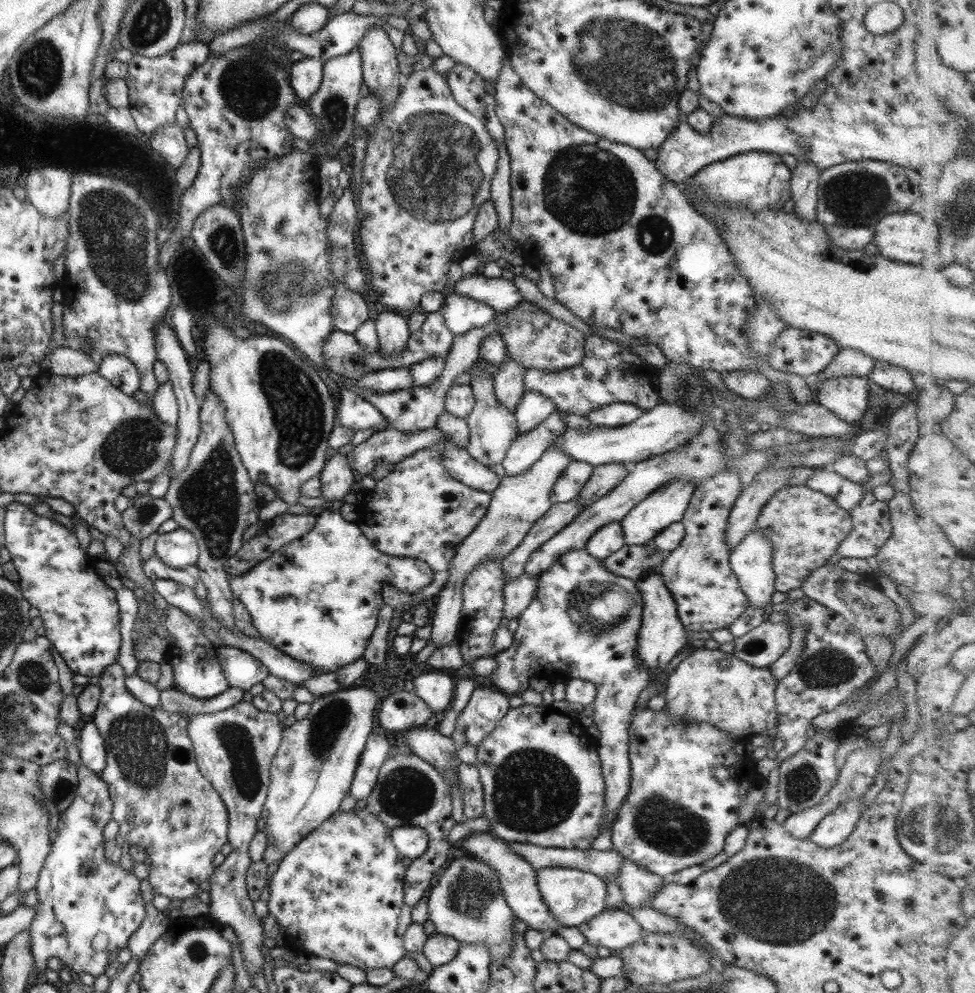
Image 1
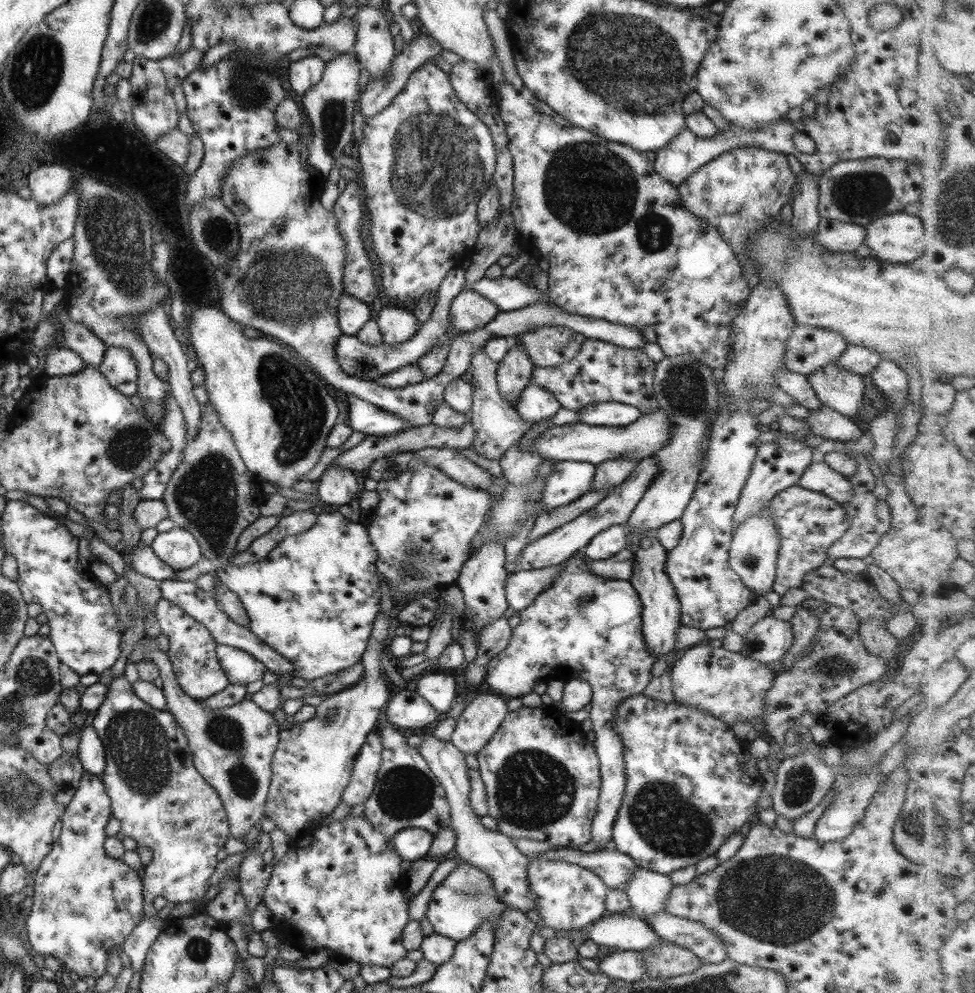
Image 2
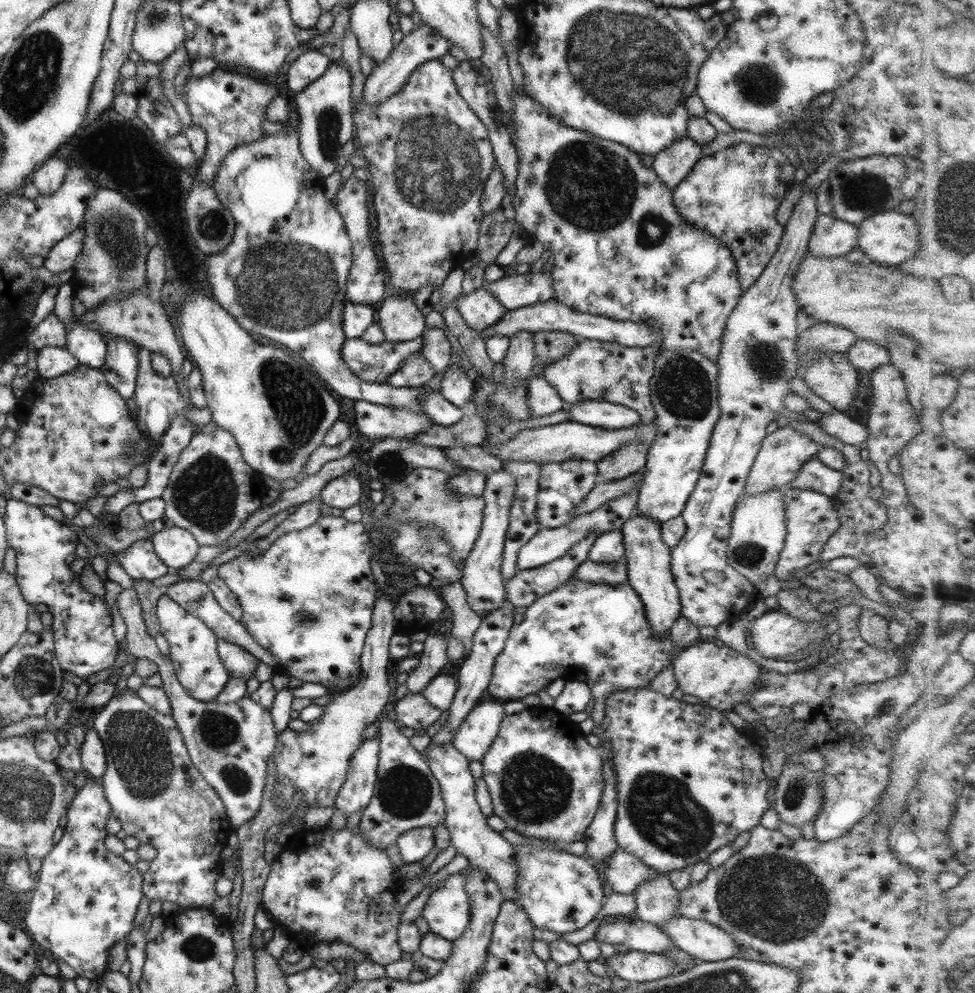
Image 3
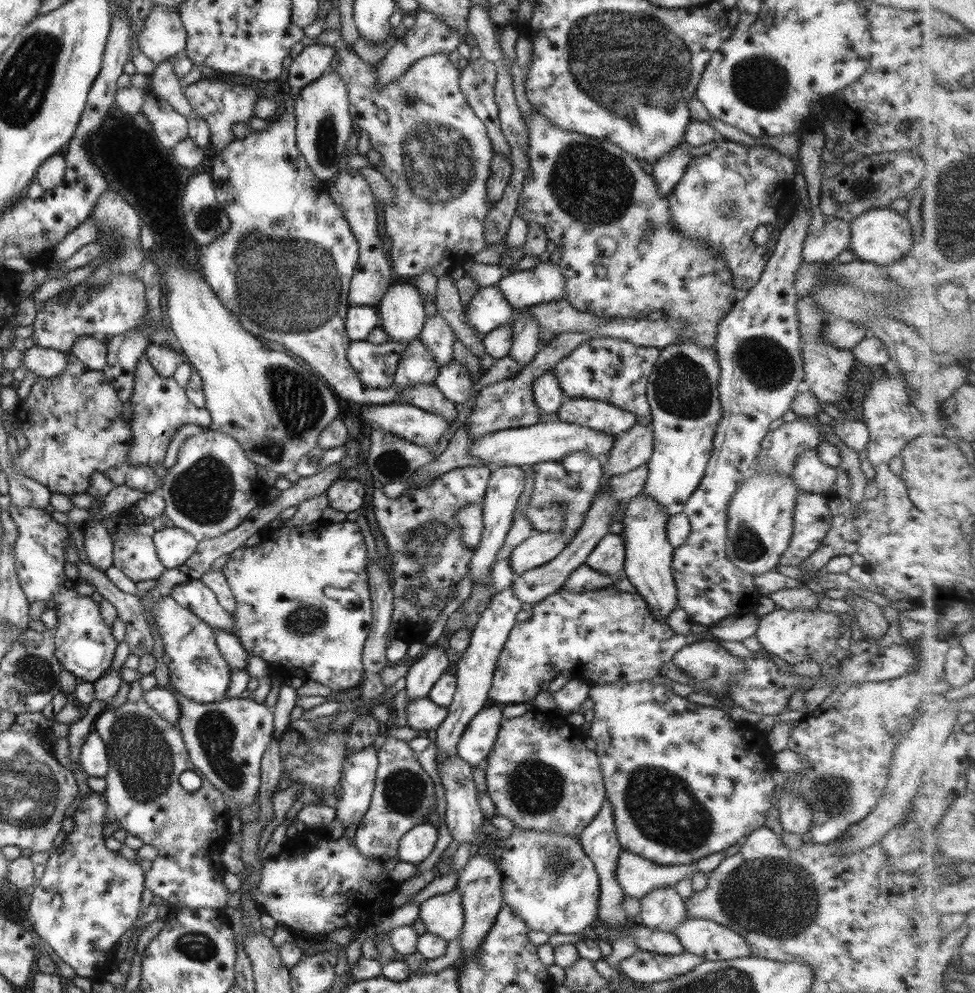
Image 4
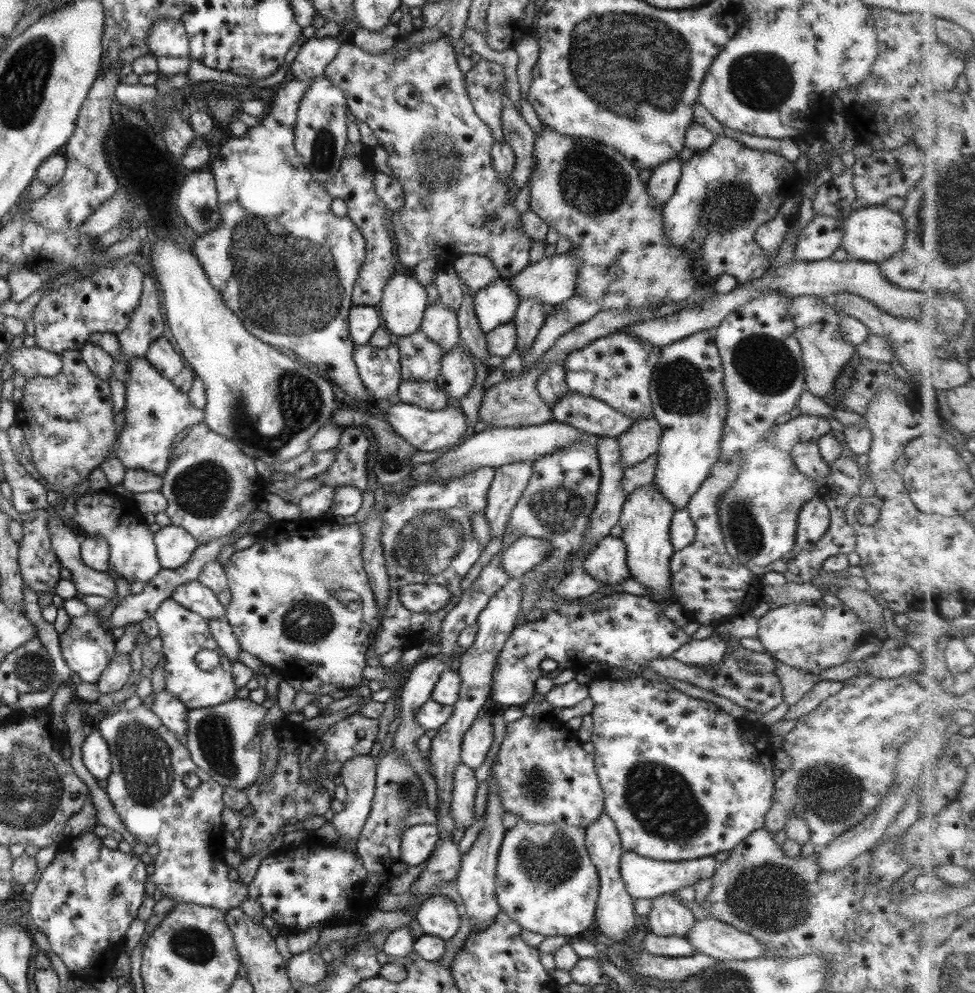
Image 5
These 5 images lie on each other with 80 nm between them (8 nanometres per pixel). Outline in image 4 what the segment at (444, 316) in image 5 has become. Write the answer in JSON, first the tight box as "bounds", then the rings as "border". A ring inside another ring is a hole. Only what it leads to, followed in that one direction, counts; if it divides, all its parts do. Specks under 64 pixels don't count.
{"bounds":[419,312,457,367],"border":[[[436,312],[433,317],[426,317],[423,329],[419,333],[419,341],[423,343],[423,347],[431,355],[431,358],[439,367],[447,364],[452,360],[451,347],[457,338],[451,329],[447,327],[447,323]]]}

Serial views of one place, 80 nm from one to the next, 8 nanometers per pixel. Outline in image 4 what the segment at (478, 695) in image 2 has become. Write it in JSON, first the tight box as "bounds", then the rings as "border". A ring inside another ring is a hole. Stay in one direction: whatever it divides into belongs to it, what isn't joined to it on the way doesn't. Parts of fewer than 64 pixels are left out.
{"bounds":[455,703,502,766],"border":[[[489,703],[465,726],[455,746],[456,756],[471,766],[485,762],[495,743],[502,719],[501,707]]]}

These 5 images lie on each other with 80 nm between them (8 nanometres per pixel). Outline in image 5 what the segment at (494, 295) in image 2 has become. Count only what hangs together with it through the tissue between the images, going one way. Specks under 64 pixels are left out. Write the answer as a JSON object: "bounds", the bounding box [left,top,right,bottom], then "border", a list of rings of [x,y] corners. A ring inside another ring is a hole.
{"bounds":[508,252,579,306],"border":[[[568,252],[528,264],[508,279],[517,300],[536,298],[545,305],[557,306],[573,296],[579,261]]]}

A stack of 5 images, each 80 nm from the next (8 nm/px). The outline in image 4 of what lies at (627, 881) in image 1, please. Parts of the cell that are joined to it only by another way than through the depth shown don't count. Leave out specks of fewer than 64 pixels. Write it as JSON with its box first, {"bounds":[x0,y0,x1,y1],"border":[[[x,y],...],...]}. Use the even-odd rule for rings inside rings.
{"bounds":[636,886,687,932],"border":[[[664,886],[646,892],[638,899],[640,909],[636,921],[656,931],[672,932],[679,923],[687,920],[683,899],[673,886]]]}

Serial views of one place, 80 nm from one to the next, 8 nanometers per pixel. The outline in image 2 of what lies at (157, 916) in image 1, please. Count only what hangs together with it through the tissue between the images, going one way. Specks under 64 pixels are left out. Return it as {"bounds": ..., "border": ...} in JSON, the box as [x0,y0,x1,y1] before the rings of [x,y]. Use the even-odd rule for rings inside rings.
{"bounds":[91,675,231,972],"border":[[[123,675],[113,677],[107,684],[107,694],[101,706],[94,712],[91,728],[103,745],[105,752],[105,766],[99,776],[104,784],[107,796],[110,798],[110,816],[119,821],[119,832],[131,840],[136,846],[149,848],[152,852],[150,863],[144,866],[142,876],[142,898],[145,902],[144,917],[133,927],[120,948],[129,958],[134,972],[140,972],[145,961],[146,952],[155,942],[155,938],[162,933],[167,920],[159,919],[156,910],[150,905],[155,896],[165,898],[166,902],[189,902],[196,900],[202,905],[206,903],[203,895],[207,878],[215,870],[215,853],[225,846],[231,846],[231,836],[225,810],[218,794],[212,786],[196,771],[187,748],[187,740],[179,724],[173,716],[164,710],[154,710],[145,705],[131,689],[129,682]]]}

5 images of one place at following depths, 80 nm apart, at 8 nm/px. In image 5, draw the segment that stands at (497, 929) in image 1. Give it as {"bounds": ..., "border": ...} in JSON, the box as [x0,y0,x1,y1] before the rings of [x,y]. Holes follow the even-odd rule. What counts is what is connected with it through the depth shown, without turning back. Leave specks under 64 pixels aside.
{"bounds":[414,895,459,942],"border":[[[431,895],[419,905],[414,916],[422,932],[448,942],[459,928],[455,903],[441,895]]]}

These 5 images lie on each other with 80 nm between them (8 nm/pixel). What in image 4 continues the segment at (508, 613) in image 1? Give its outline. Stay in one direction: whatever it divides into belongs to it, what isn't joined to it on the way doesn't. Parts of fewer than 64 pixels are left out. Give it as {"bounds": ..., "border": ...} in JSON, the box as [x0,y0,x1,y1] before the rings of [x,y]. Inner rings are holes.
{"bounds":[509,473,620,605],"border":[[[602,473],[600,488],[595,494],[587,512],[585,512],[580,527],[565,545],[565,548],[553,560],[515,576],[509,587],[521,604],[534,605],[551,593],[563,588],[564,582],[568,579],[571,572],[586,561],[587,555],[591,554],[591,550],[595,548],[595,543],[599,542],[599,539],[608,533],[608,524],[611,522],[612,514],[620,502],[608,494],[608,482],[611,478],[613,477],[609,477],[607,473]]]}

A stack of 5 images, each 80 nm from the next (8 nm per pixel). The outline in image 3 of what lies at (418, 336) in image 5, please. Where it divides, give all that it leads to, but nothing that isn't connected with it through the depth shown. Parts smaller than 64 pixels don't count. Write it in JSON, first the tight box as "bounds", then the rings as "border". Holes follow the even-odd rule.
{"bounds":[386,352,434,388],"border":[[[419,352],[410,354],[401,366],[393,371],[386,383],[393,388],[416,387],[425,384],[434,374],[430,364],[424,360]]]}

